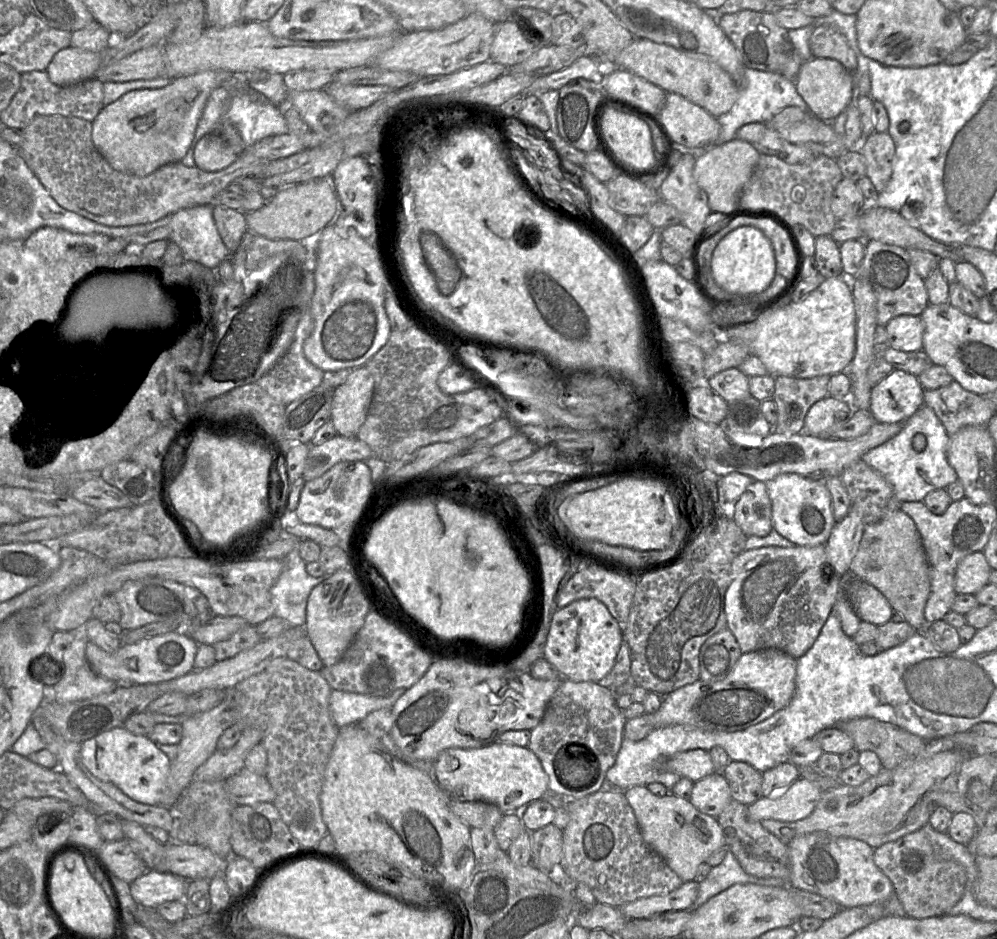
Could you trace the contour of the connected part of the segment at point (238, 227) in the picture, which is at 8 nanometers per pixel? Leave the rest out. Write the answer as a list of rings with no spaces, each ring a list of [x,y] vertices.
[[[221,204],[213,206],[213,218],[217,230],[231,254],[237,251],[247,231],[245,215],[244,211],[228,208]]]

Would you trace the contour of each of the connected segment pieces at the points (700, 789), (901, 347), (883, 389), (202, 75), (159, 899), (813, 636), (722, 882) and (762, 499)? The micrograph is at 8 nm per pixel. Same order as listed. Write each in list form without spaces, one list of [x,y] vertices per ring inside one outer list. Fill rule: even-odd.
[[[721,771],[694,782],[689,799],[700,812],[716,819],[731,800],[729,784]]]
[[[900,315],[892,318],[885,327],[886,346],[904,352],[923,350],[924,324],[920,316]]]
[[[893,369],[872,386],[869,411],[876,423],[903,423],[924,405],[924,391],[917,376]]]
[[[206,70],[175,78],[160,89],[140,89],[124,94],[117,101],[104,106],[93,121],[92,140],[96,149],[115,170],[139,177],[147,176],[164,165],[181,162],[193,141],[208,97],[230,76],[234,75]]]
[[[147,870],[129,884],[136,904],[156,909],[167,901],[184,900],[188,880],[173,873]]]
[[[825,545],[813,547],[760,547],[744,550],[731,562],[732,582],[724,597],[727,628],[734,635],[742,653],[777,649],[795,659],[814,644],[840,592],[840,577],[826,563]]]
[[[727,850],[724,860],[719,865],[712,867],[707,878],[699,882],[698,895],[691,909],[701,906],[708,899],[728,889],[732,885],[746,883],[765,886],[788,885],[788,883],[780,878],[760,878],[746,873],[734,854]]]
[[[752,481],[737,500],[733,520],[746,536],[766,536],[772,528],[772,504],[766,482]]]

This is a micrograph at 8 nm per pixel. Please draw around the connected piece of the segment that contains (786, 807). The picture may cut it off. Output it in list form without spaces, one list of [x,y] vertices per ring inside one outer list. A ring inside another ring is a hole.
[[[800,777],[785,789],[775,791],[773,796],[763,797],[748,805],[748,817],[759,822],[766,819],[783,822],[802,820],[814,811],[822,792],[815,782]]]

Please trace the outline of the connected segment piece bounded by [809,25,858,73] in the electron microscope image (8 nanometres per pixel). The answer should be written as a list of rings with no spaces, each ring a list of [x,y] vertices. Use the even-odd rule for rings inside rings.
[[[834,25],[816,27],[811,35],[809,47],[815,58],[836,60],[850,73],[855,73],[858,68],[856,53]]]

